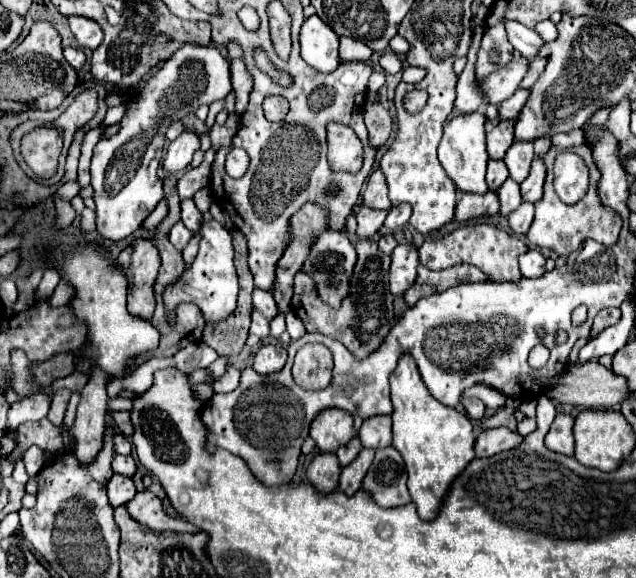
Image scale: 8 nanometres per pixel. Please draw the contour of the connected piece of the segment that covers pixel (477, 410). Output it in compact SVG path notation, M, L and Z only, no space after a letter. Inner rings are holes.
M463 398L461 404L465 406L465 412L467 412L469 418L473 418L473 420L481 420L483 418L485 406L481 404L481 400L477 400L477 398Z

